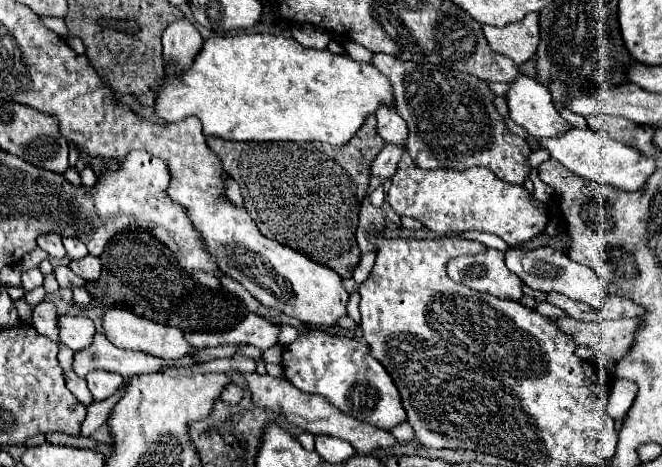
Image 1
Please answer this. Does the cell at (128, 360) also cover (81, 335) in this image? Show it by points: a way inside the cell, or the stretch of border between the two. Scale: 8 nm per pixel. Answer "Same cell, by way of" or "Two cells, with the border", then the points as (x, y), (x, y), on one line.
Two cells, with the border (76, 352), (84, 350), (85, 347), (88, 347), (92, 343), (92, 338), (96, 331)

